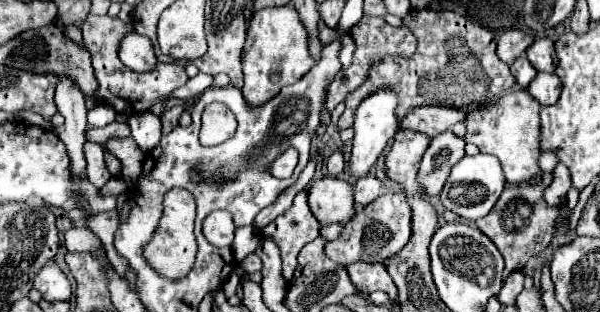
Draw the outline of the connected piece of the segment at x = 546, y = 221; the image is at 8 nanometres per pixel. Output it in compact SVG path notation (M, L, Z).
M551 173L543 175L541 183L533 185L533 187L525 187L519 185L519 189L515 187L507 187L499 201L495 203L495 207L491 209L491 213L479 221L475 221L475 225L497 245L497 249L501 251L503 259L505 259L505 277L513 271L525 269L525 265L529 261L533 261L533 257L537 257L553 239L555 231L557 231L557 221L559 221L559 209L557 207L547 207L543 201L543 189L551 183Z

